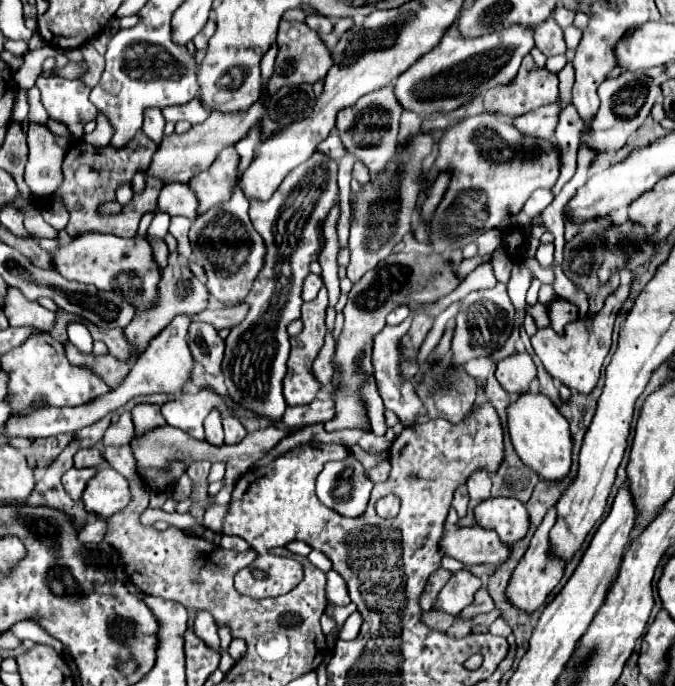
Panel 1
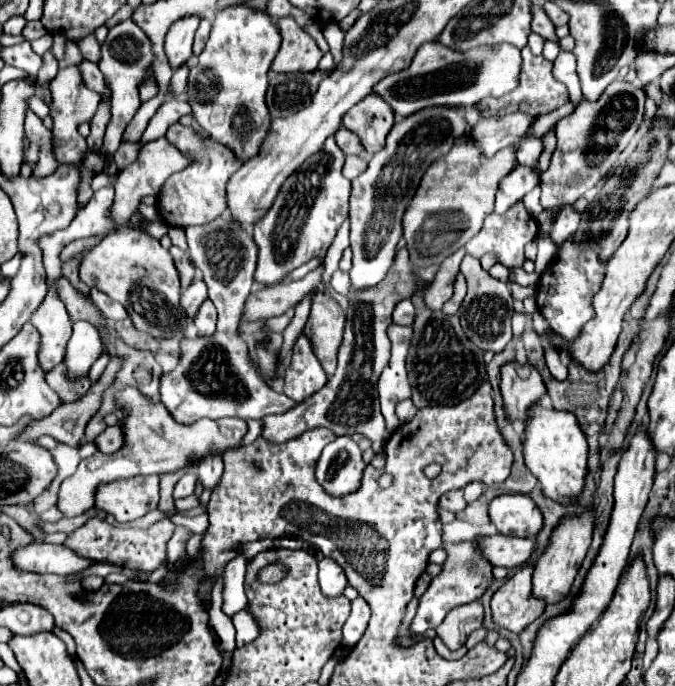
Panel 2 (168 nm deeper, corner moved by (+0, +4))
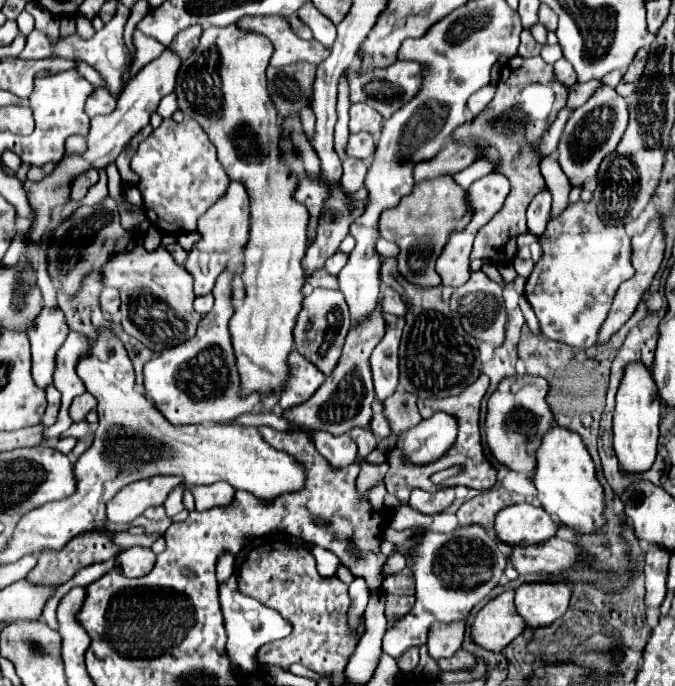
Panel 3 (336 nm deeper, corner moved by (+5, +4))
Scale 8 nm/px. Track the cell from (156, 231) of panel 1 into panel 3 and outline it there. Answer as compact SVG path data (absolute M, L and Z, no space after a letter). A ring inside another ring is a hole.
M42 308L36 316L36 324L28 328L30 348L32 348L32 378L36 386L46 388L52 384L54 374L54 356L56 350L66 340L70 328L66 316L60 308Z

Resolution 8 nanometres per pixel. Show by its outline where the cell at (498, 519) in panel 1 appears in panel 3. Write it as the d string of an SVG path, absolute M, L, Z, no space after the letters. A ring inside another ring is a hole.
M512 504L496 514L496 534L510 546L530 546L552 538L558 530L550 514L544 508L532 504Z

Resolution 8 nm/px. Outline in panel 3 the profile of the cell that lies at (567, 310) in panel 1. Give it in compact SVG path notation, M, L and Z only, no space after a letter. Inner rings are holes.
M578 202L574 206L568 206L558 218L552 218L546 226L546 232L540 236L542 244L542 258L536 262L532 274L526 280L524 296L532 304L542 334L550 340L568 344L572 348L590 348L596 344L598 328L606 320L612 298L618 290L618 286L628 280L634 272L630 266L630 236L622 226L604 226L600 220L596 206L592 202Z

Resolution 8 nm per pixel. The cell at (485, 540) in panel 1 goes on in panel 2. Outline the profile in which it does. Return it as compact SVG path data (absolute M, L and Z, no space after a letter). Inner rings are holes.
M497 534L479 540L479 548L481 552L485 552L485 556L489 556L495 566L517 568L531 558L537 544L531 538L513 538Z

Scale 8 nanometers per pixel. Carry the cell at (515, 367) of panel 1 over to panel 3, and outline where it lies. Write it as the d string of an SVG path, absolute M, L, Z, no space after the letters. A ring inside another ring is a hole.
M530 374L524 376L508 376L500 380L496 392L488 400L488 416L486 416L486 440L494 454L494 458L506 464L514 472L524 472L532 476L536 458L534 452L540 446L542 436L550 430L552 412L546 404L548 382L544 378L536 378Z

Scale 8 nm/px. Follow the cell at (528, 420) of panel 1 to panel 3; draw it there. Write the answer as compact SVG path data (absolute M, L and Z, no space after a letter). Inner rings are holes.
M558 424L552 426L550 432L546 432L540 448L536 450L536 468L532 482L538 490L542 508L576 532L594 532L604 524L604 492L600 482L596 480L592 456L588 454L582 438L576 432Z

